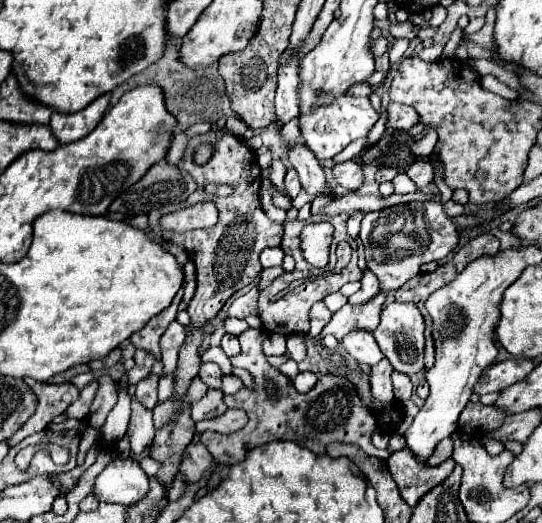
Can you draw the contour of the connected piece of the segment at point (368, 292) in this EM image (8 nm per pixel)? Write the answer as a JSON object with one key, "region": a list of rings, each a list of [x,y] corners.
{"region":[[[366,270],[366,272],[364,272],[364,278],[362,278],[362,288],[348,298],[348,304],[352,304],[352,306],[366,304],[366,302],[370,302],[376,294],[378,294],[378,280],[376,280],[376,276],[374,276],[370,270]]]}

